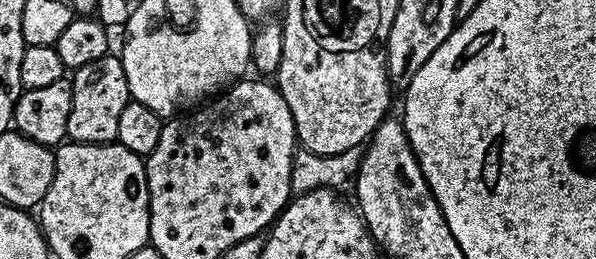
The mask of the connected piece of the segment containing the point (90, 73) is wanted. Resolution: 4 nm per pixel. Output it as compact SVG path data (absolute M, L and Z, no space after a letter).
M104 54L102 60L93 60L71 75L68 138L73 142L114 142L118 139L118 120L122 116L122 108L126 108L130 101L130 95L124 63L114 54Z

